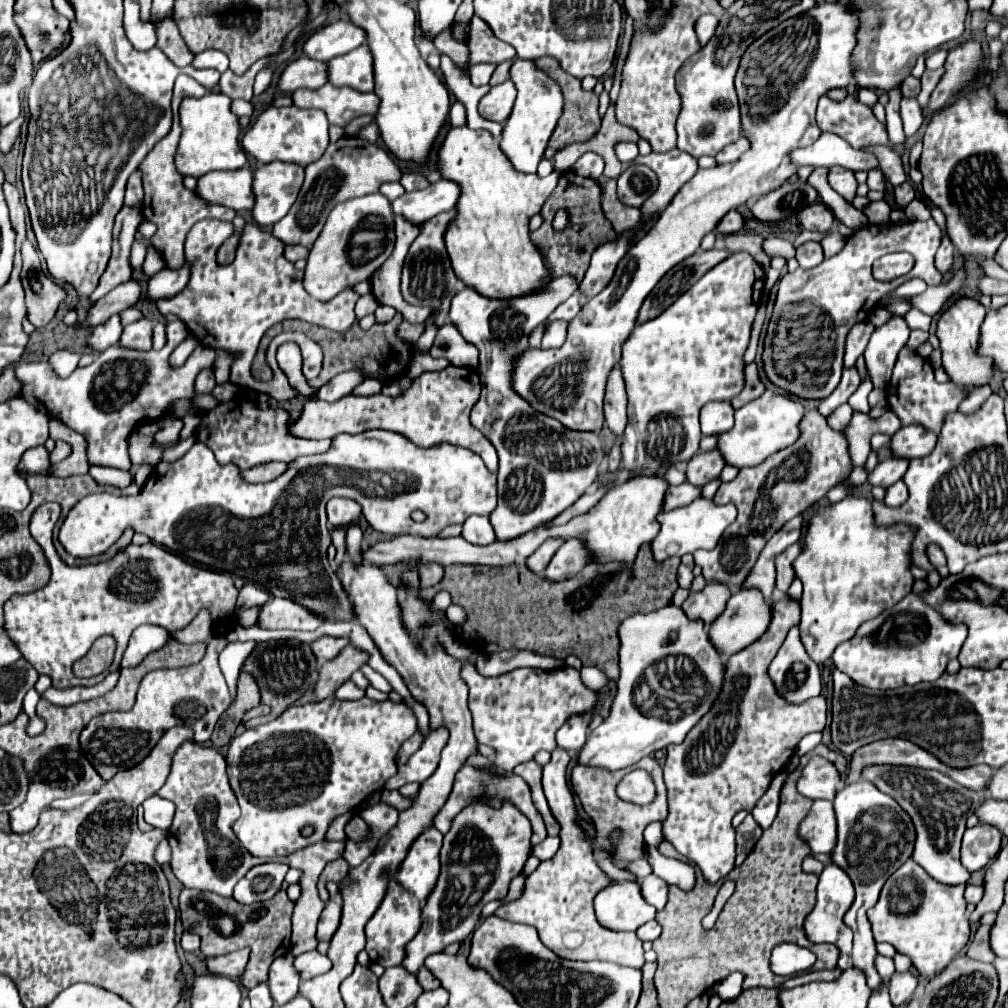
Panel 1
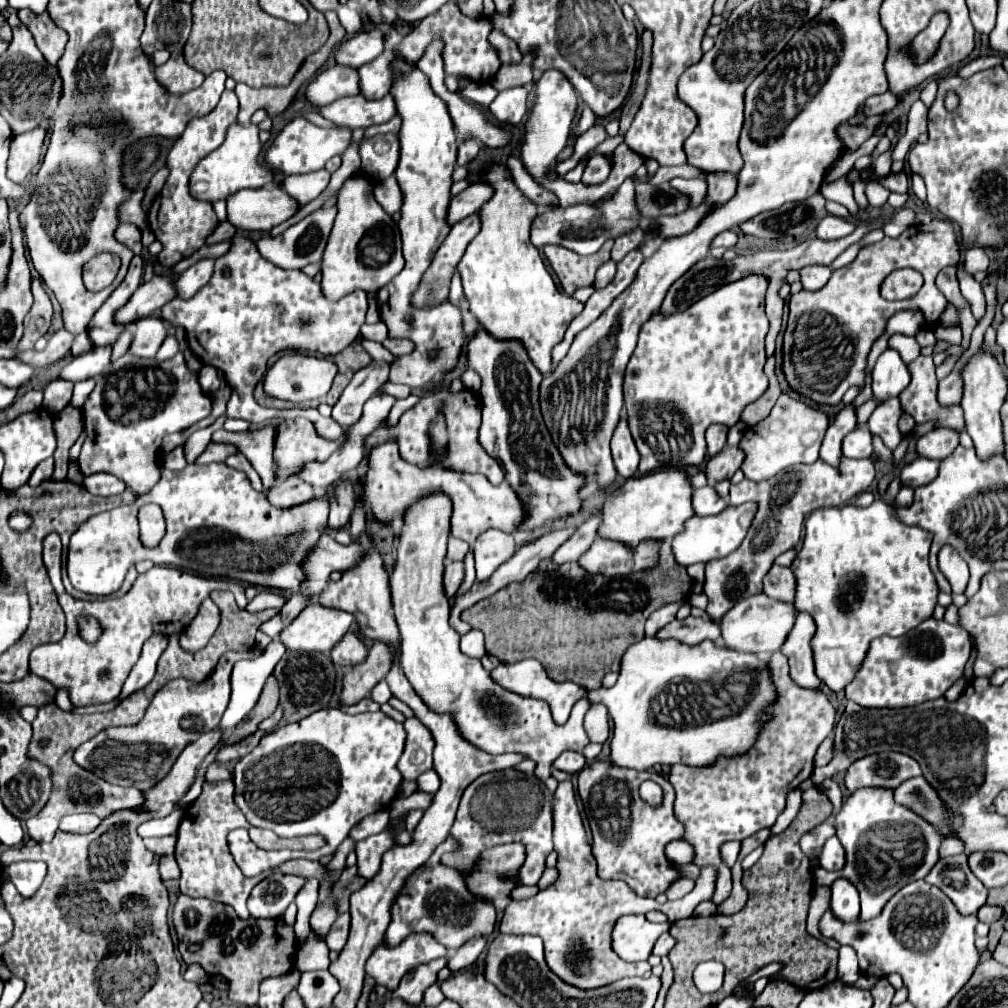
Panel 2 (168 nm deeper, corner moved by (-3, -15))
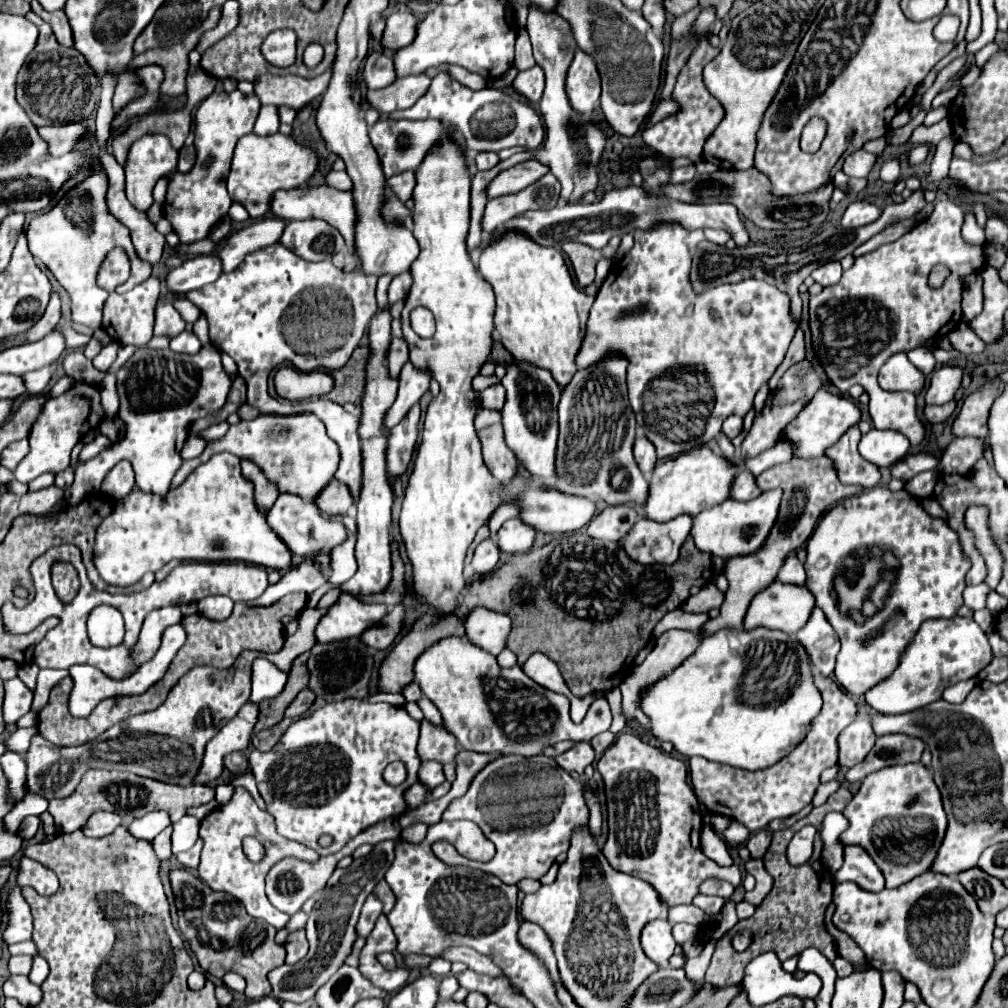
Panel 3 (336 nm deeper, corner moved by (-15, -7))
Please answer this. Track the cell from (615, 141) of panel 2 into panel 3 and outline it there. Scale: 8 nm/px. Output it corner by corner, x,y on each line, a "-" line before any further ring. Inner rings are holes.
666,99
666,101
662,101
652,113
650,113
650,117
646,119
646,123
644,123
644,127
652,127
654,123
658,123
660,119
664,119
666,115
672,115
674,111
678,109
678,105
672,101
672,99

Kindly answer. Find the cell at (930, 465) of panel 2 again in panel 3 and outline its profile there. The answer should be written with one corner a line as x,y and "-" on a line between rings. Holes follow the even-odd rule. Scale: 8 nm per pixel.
954,439
940,455
938,473
958,473
966,475
972,463
984,455
982,439

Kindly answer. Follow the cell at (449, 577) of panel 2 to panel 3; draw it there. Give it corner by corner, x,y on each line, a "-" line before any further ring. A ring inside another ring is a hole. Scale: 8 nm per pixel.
482,541
476,551
474,551
474,557
472,557
472,569
476,575
486,575
490,571
496,569
500,561
500,551
496,547
494,541

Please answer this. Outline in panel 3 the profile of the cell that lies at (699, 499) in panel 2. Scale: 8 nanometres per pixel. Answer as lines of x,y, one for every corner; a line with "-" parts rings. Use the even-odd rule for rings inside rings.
746,469
740,471
740,473
734,477
734,481
732,481
730,499
736,499
736,501
750,501
750,499
754,499
756,495
760,495
760,489
756,487
754,475
750,475

